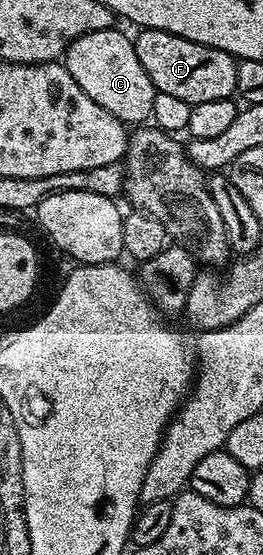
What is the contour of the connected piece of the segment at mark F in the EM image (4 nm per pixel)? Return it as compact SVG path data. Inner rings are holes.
M143 28L133 37L136 58L144 66L148 78L152 78L155 93L172 94L190 104L216 102L219 98L231 99L237 93L236 66L238 60L216 46L204 46L200 42L188 42L168 30Z

